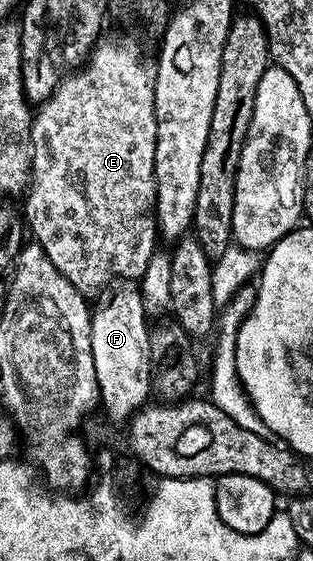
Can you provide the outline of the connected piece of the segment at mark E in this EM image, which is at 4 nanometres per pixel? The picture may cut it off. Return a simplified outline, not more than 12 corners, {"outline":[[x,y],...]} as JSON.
{"outline":[[97,39],[36,107],[28,233],[86,296],[158,249],[155,73]]}

